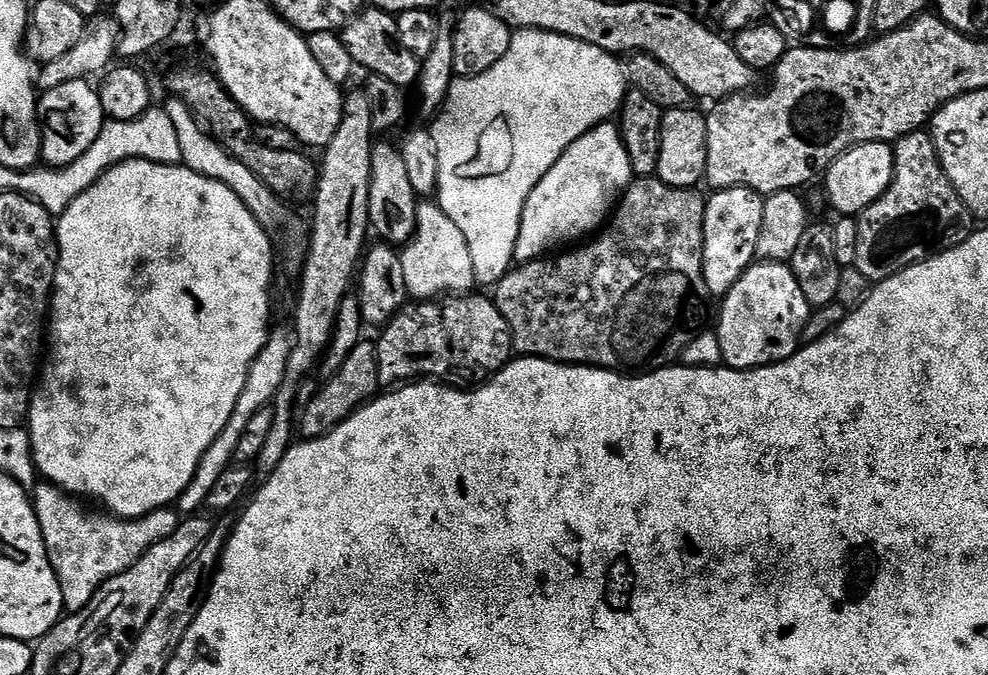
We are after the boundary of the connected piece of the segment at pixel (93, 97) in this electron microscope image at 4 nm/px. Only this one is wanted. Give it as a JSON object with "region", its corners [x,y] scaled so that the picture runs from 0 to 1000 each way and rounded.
{"region":[[[88,117],[67,121],[39,144],[36,170],[40,179],[40,228],[46,244],[66,249],[75,240],[75,234],[83,234],[83,228],[95,216],[95,204],[99,204],[105,191],[107,173],[101,138],[89,124],[92,123]]]}

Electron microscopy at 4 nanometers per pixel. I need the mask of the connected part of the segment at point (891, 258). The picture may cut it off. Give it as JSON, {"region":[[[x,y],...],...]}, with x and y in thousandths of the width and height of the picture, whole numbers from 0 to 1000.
{"region":[[[942,194],[911,203],[903,227],[905,264],[897,287],[868,321],[868,376],[864,396],[884,418],[900,415],[922,391],[978,359],[982,348],[980,307],[970,293],[962,264],[957,264]]]}

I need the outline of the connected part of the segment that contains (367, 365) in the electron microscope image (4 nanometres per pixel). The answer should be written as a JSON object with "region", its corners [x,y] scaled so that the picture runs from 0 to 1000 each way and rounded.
{"region":[[[372,501],[365,502],[356,519],[344,547],[331,559],[332,564],[316,587],[312,600],[307,600],[302,616],[302,640],[307,650],[317,652],[334,643],[350,619],[354,619],[367,599],[382,585],[386,573],[385,550],[383,548],[383,524],[380,508]]]}

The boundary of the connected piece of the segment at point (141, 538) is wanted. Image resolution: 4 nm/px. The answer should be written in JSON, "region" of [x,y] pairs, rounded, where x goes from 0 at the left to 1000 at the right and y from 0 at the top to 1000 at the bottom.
{"region":[[[37,716],[31,724],[32,754],[36,757],[38,779],[43,785],[43,803],[47,803],[47,821],[51,827],[51,839],[55,839],[55,850],[59,856],[59,868],[63,868],[65,899],[70,908],[81,907],[95,886],[97,876],[111,856],[132,844],[152,809],[164,803],[164,797],[172,797],[176,785],[180,785],[184,769],[183,760],[177,751],[158,753],[152,761],[142,764],[138,770],[122,770],[120,764],[101,759],[88,759],[82,742],[69,733],[56,717]]]}

